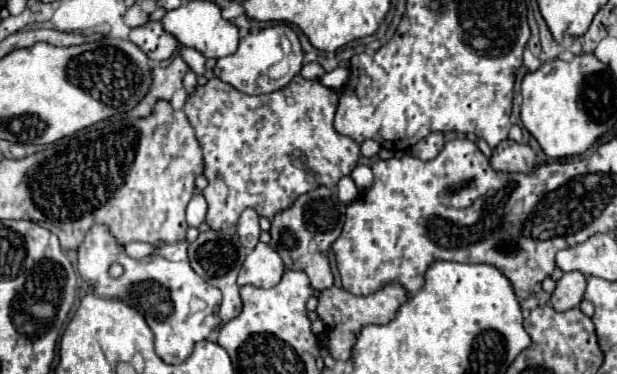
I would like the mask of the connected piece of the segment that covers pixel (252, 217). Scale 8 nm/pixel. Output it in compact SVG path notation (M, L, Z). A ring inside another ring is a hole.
M248 208L242 212L240 220L238 220L238 236L240 236L240 242L252 250L256 248L258 240L260 240L260 226L258 226L258 214L256 210Z

